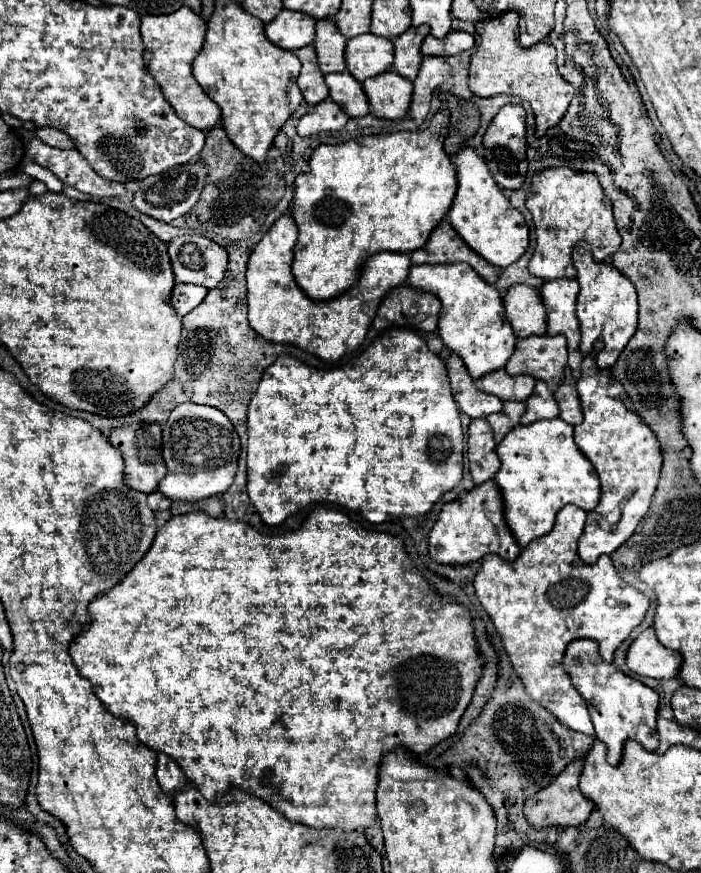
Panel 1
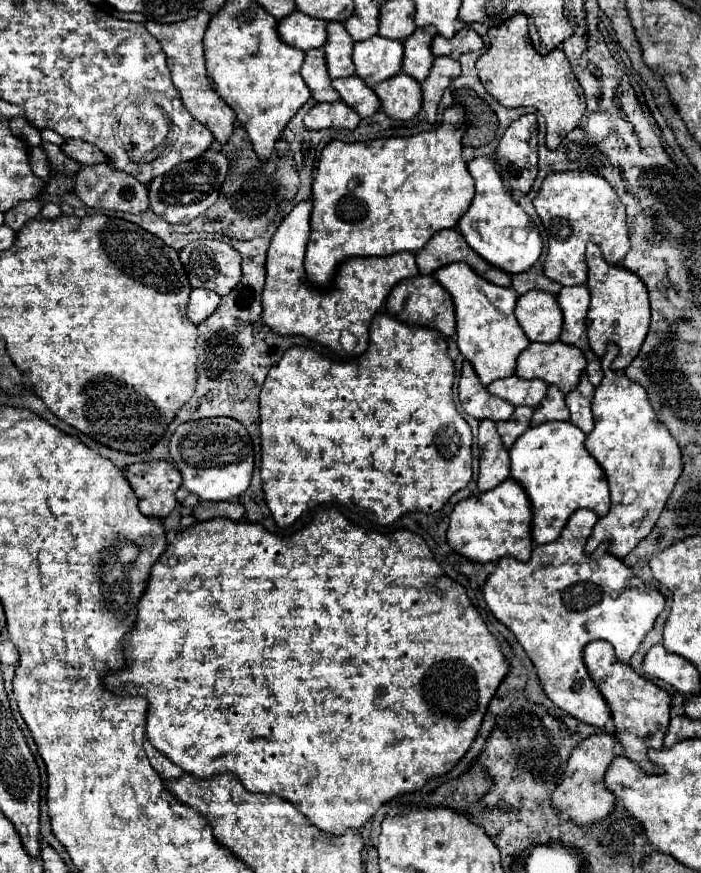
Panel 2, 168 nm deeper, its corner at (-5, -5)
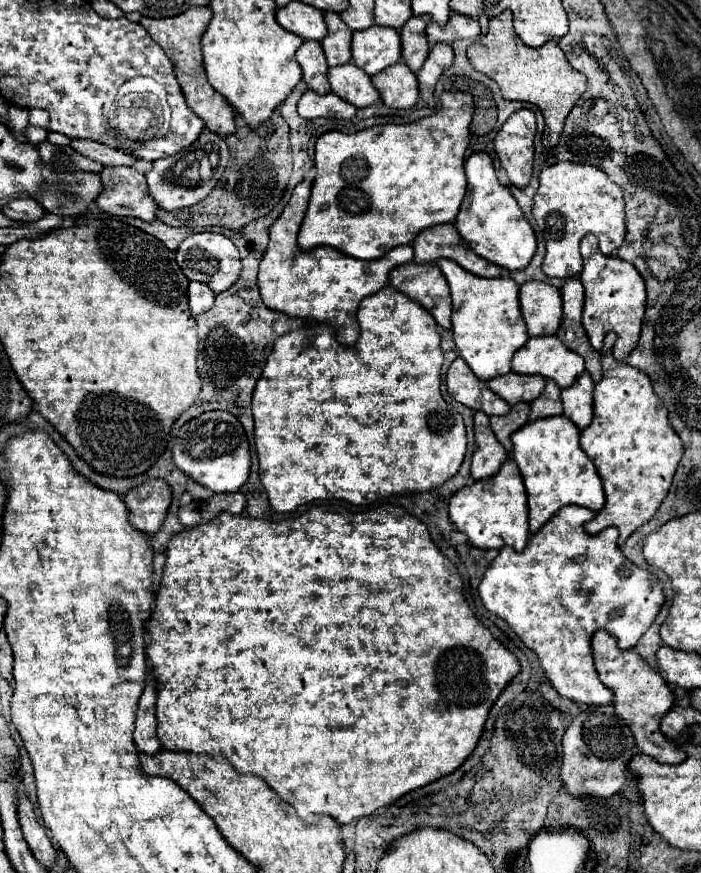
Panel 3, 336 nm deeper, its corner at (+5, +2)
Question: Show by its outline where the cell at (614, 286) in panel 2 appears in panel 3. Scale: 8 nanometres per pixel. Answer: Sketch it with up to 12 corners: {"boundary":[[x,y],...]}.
{"boundary":[[581,239],[583,329],[613,357],[637,345],[645,283],[631,263]]}

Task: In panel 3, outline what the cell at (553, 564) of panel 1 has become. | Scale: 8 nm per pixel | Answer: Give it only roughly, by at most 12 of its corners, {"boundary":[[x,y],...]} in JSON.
{"boundary":[[567,505],[479,583],[563,699],[607,705],[591,635],[631,649],[665,597]]}

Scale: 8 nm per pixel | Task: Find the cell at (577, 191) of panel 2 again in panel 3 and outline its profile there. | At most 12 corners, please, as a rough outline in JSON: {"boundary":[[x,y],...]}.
{"boundary":[[593,165],[545,167],[533,217],[543,271],[575,277],[579,241],[625,239],[619,185]]}

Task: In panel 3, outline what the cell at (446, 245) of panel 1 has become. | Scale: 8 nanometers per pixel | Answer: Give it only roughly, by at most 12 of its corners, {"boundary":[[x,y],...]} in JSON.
{"boundary":[[453,223],[433,225],[411,243],[415,263],[453,259],[479,277],[501,267],[463,245]]}

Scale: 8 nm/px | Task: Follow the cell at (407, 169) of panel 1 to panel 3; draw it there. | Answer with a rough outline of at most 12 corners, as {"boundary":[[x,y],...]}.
{"boundary":[[471,95],[323,133],[297,245],[377,259],[461,205]]}

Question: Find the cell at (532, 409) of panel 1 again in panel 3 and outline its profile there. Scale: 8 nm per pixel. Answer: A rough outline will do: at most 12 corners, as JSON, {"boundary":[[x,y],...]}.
{"boundary":[[547,379],[529,421],[561,415],[561,389]]}

